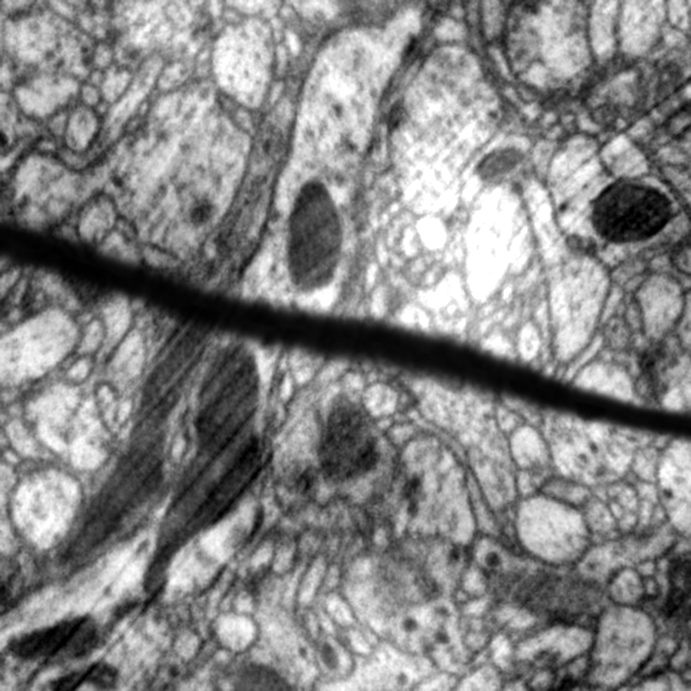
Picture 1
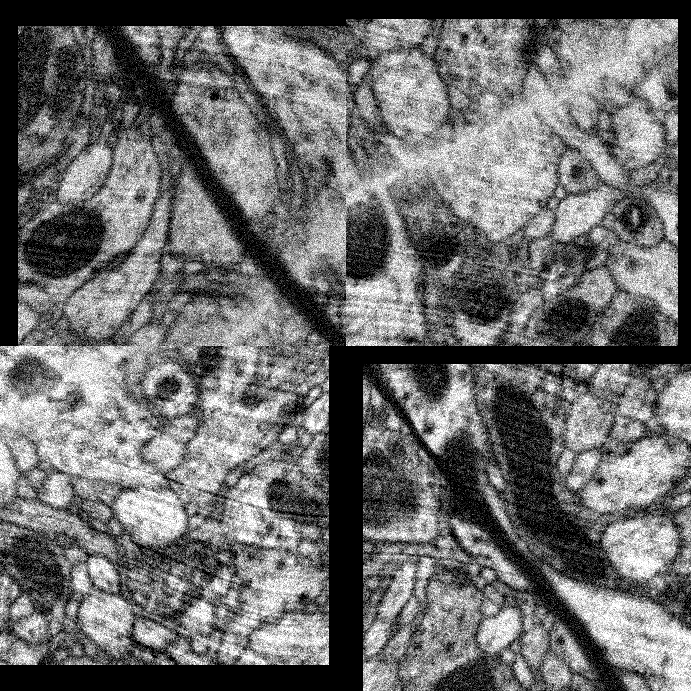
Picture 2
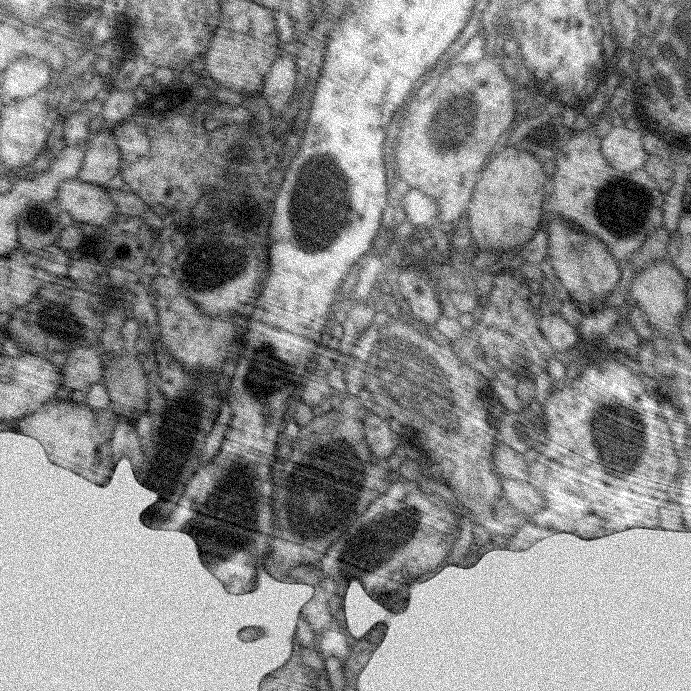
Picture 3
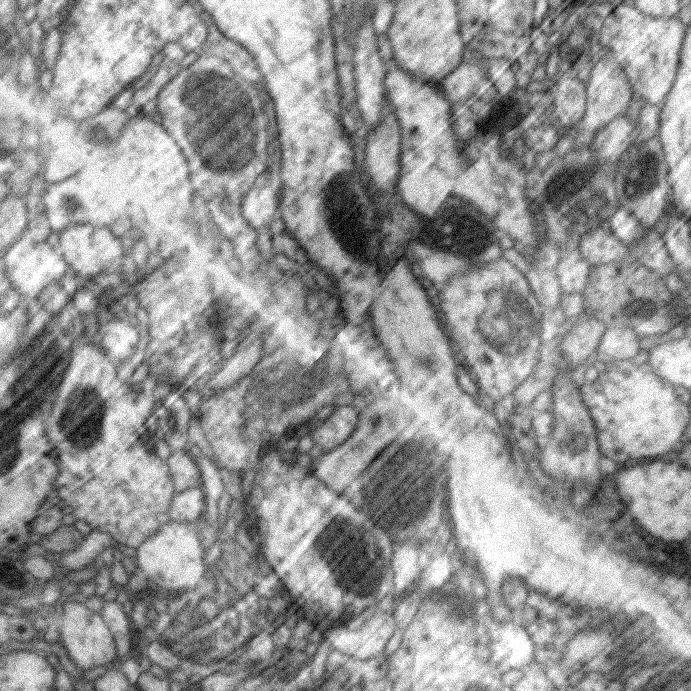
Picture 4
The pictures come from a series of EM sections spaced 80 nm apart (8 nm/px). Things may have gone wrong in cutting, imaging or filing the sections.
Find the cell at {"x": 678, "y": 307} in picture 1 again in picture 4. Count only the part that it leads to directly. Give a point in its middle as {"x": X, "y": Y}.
{"x": 30, "y": 265}

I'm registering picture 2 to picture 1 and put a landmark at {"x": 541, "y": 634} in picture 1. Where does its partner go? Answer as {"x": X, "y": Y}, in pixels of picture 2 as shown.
{"x": 172, "y": 626}

